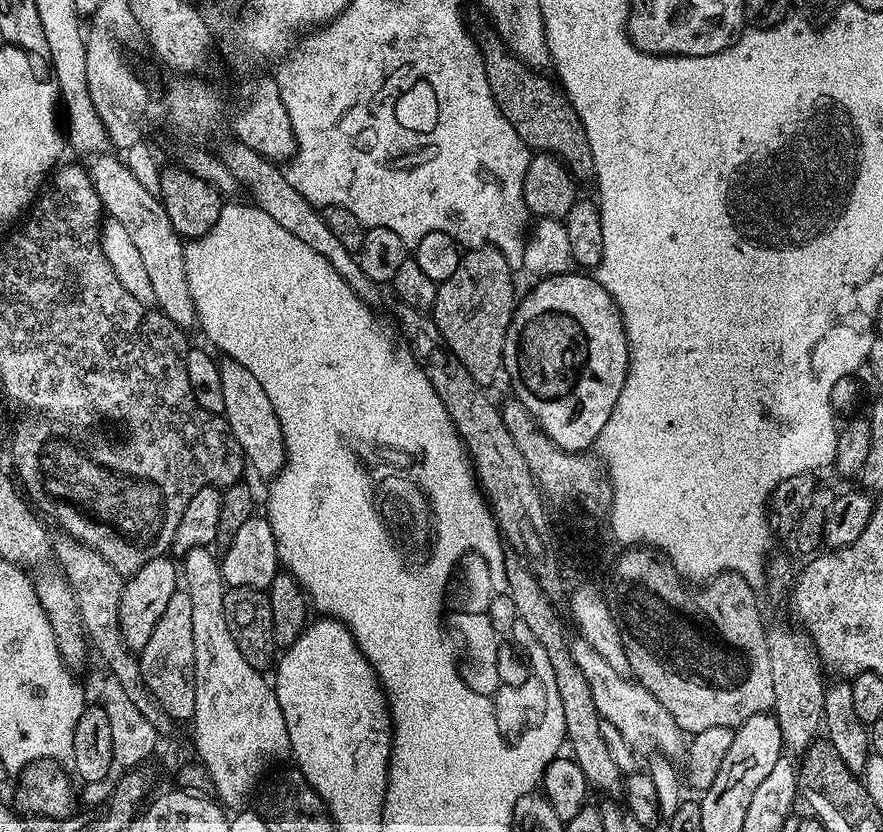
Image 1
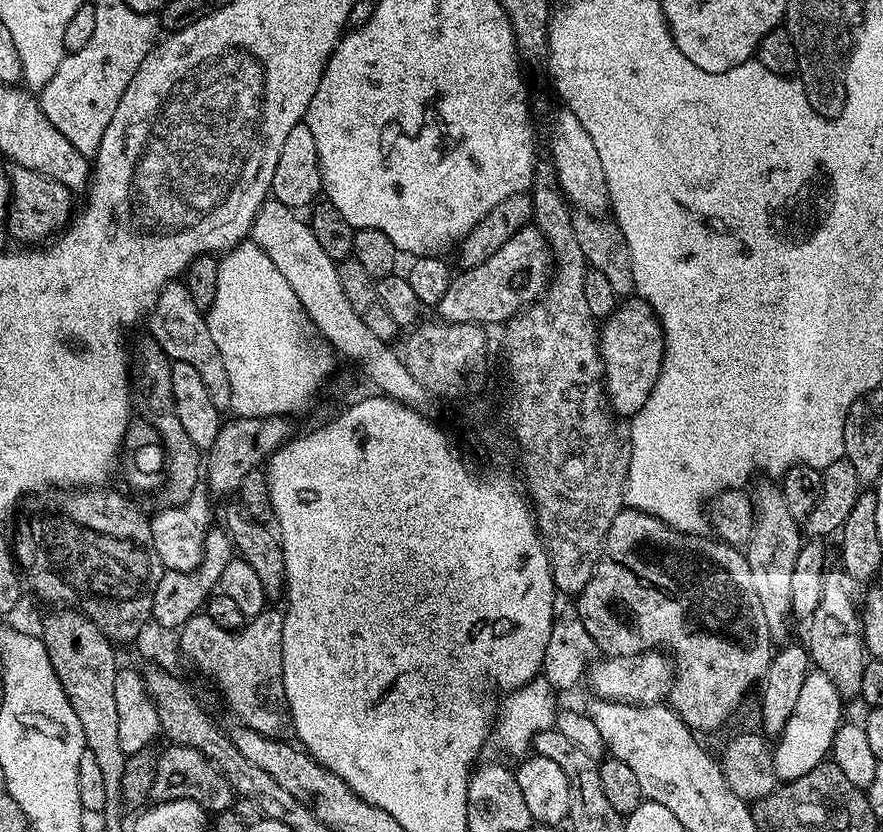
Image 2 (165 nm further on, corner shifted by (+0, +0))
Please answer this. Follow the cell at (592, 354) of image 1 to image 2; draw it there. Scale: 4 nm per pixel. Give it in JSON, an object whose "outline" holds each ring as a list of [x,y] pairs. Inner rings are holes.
{"outline":[[[628,298],[603,321],[598,332],[600,358],[604,362],[604,391],[611,411],[621,418],[631,418],[646,406],[654,382],[662,370],[664,331],[660,319],[646,301]]]}

